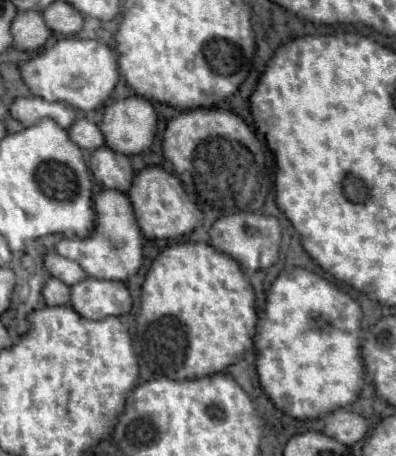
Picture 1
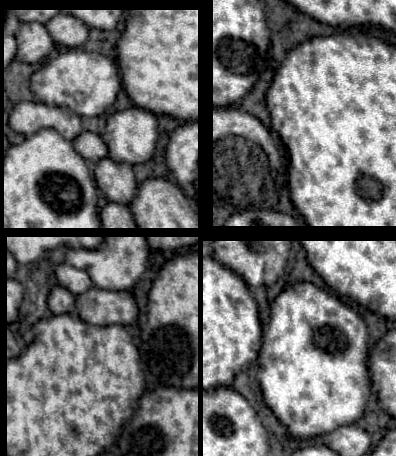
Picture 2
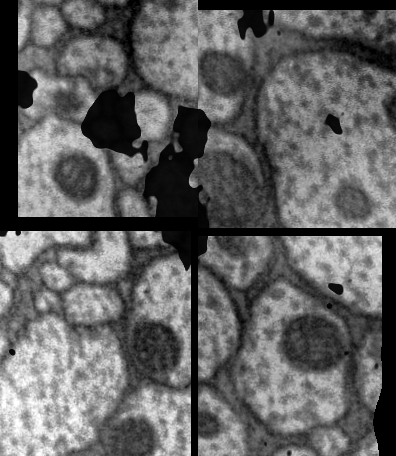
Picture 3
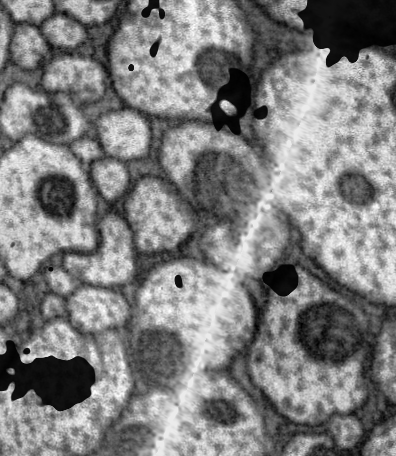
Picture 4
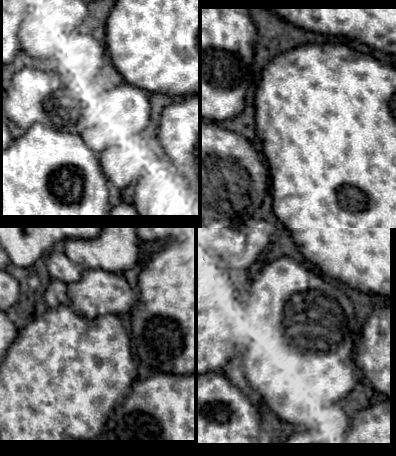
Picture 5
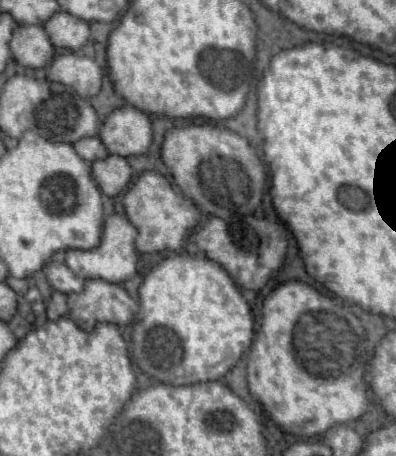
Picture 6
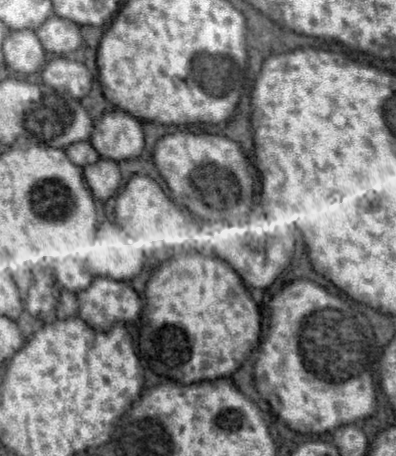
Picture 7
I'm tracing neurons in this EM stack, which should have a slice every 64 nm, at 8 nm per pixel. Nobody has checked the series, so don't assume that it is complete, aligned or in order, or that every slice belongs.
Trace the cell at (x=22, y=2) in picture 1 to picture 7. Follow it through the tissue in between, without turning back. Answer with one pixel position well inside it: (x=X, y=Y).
(x=17, y=1)

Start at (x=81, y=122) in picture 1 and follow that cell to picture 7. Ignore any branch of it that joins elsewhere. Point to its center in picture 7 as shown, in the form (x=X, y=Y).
(x=83, y=154)

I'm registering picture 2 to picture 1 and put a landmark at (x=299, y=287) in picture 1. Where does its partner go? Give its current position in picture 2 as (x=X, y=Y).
(x=304, y=299)

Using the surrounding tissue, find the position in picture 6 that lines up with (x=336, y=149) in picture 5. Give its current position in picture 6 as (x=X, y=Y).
(x=337, y=147)

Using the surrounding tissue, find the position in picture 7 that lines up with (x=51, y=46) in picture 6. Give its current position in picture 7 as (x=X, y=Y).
(x=43, y=49)

